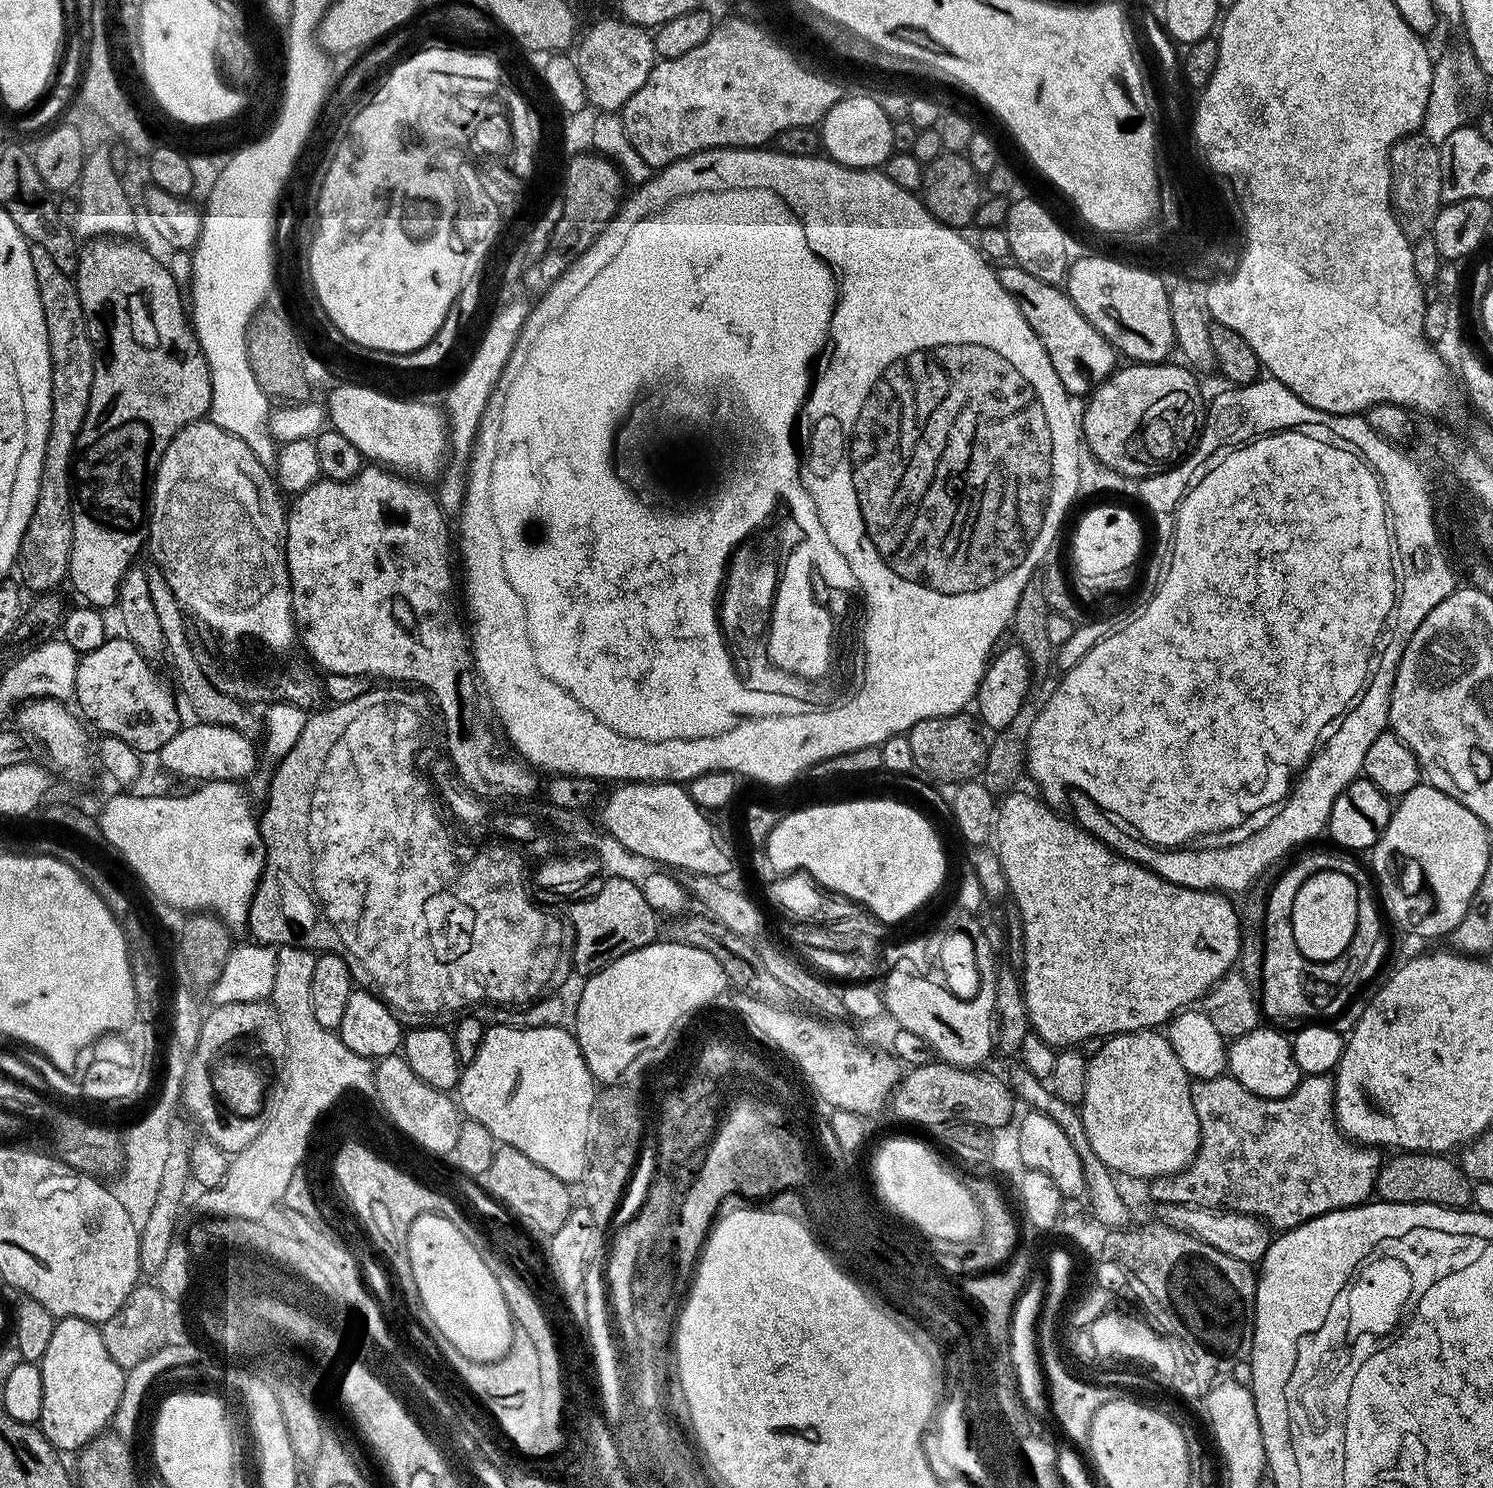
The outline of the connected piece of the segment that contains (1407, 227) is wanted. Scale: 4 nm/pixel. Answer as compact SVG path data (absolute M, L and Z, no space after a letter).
M1423 132L1412 133L1392 148L1389 156L1391 166L1391 203L1399 229L1413 242L1425 239L1432 230L1434 218L1440 211L1442 174L1439 147Z

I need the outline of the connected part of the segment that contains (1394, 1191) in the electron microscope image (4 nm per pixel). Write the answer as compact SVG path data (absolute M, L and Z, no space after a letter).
M1401 1153L1397 1159L1383 1163L1376 1181L1376 1192L1387 1203L1431 1203L1442 1205L1445 1208L1469 1207L1473 1203L1473 1183L1467 1173L1456 1163L1448 1160L1449 1157L1435 1153Z

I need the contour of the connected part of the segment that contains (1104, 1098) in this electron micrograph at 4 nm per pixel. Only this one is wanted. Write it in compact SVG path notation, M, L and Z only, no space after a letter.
M1156 1030L1142 1032L1124 1032L1120 1036L1110 1036L1103 1041L1104 1044L1088 1060L1088 1077L1086 1078L1086 1094L1084 1103L1079 1109L1080 1116L1084 1119L1084 1136L1092 1147L1092 1152L1105 1165L1105 1169L1121 1171L1125 1174L1143 1178L1155 1178L1158 1176L1170 1176L1173 1172L1182 1172L1192 1162L1196 1154L1196 1147L1200 1145L1200 1123L1198 1114L1194 1110L1192 1101L1192 1086L1186 1070L1182 1070L1182 1062L1178 1062L1178 1054L1170 1046L1167 1035Z

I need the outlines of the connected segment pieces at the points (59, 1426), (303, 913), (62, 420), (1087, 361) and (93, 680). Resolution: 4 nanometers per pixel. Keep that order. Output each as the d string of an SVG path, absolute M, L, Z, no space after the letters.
M77 1316L56 1320L50 1346L46 1346L46 1354L38 1363L42 1374L42 1410L38 1427L61 1453L79 1453L84 1445L111 1425L122 1398L125 1369L110 1358L100 1328L91 1320Z
M362 694L348 702L331 703L316 713L312 712L304 729L300 733L296 744L291 751L275 766L268 781L268 798L264 812L259 813L258 823L260 836L264 844L264 868L260 875L260 881L256 885L256 892L252 896L251 906L248 912L247 929L255 943L292 944L296 948L311 948L317 954L332 953L342 957L347 962L356 961L356 953L348 948L347 941L340 935L340 929L327 923L329 919L327 903L317 888L316 856L312 848L311 823L312 808L316 808L316 795L314 795L318 782L326 775L326 757L332 756L332 748L336 748L336 740L351 725L351 722L368 706L376 704L376 700L366 700L366 694Z
M37 244L30 247L30 262L34 262L34 278L38 278L38 294L42 298L42 314L46 316L49 342L51 346L51 358L53 368L52 382L52 426L46 430L46 452L44 456L43 472L41 474L41 486L38 489L38 500L30 524L21 542L18 559L19 579L34 594L48 594L61 583L65 583L70 562L70 550L72 549L72 484L74 485L74 453L76 451L76 439L78 438L86 412L90 406L92 397L92 383L96 373L97 355L88 337L88 319L84 316L82 302L78 298L75 279L69 273L58 270L58 266L46 254L46 249Z
M1008 262L1004 266L1005 268L1002 270L999 269L998 272L1002 290L1006 290L1006 294L1010 294L1010 298L1014 298L1018 310L1022 310L1022 316L1030 322L1030 328L1040 336L1040 341L1042 341L1044 348L1047 350L1048 357L1055 366L1055 372L1058 374L1058 378L1062 382L1064 389L1068 391L1069 397L1087 397L1093 386L1099 384L1102 380L1108 379L1116 371L1118 367L1118 353L1116 349L1076 309L1074 302L1068 297L1068 293L1063 287L1047 284L1046 282L1038 282L1038 278L1034 278L1034 274L1026 274L1026 270L1017 268L1015 263Z
M106 639L97 649L83 653L76 666L75 703L80 703L83 719L93 720L103 735L122 738L141 754L156 754L181 731L180 712L171 690L128 639Z

